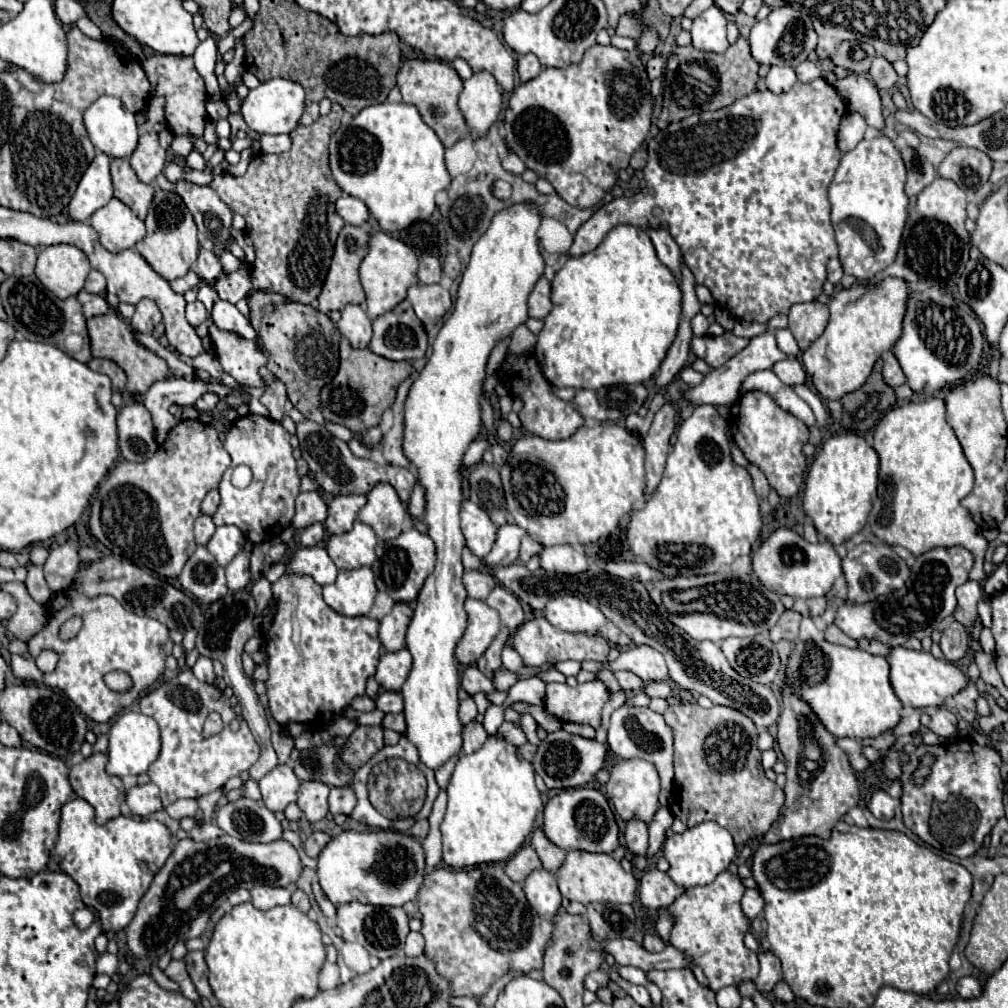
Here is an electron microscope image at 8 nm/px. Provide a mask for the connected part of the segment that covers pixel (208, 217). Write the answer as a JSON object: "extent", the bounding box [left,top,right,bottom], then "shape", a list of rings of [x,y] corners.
{"extent":[176,181,232,257],"shape":[[[188,181],[176,183],[176,193],[192,213],[198,231],[214,243],[214,253],[220,257],[228,251],[232,235],[232,211],[220,201],[216,191],[208,185],[192,185]]]}

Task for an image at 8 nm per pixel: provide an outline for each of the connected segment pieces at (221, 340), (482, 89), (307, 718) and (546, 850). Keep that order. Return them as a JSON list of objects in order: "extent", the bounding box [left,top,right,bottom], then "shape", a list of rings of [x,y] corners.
[{"extent":[210,325,266,387],"shape":[[[210,325],[210,339],[214,355],[228,375],[250,387],[264,387],[260,369],[266,365],[266,357],[262,351],[256,351],[252,341],[234,331],[220,331],[216,325]]]},{"extent":[458,71,502,139],"shape":[[[488,71],[474,73],[464,81],[464,91],[460,93],[458,105],[472,139],[480,139],[496,123],[502,111],[502,89]]]},{"extent":[264,575,380,737],"shape":[[[282,575],[274,585],[272,585],[272,593],[274,593],[274,599],[278,601],[278,609],[276,609],[276,615],[274,615],[274,621],[272,621],[272,627],[270,631],[266,631],[264,639],[266,639],[266,653],[270,655],[270,663],[268,663],[268,671],[270,671],[270,677],[266,681],[266,691],[268,691],[268,699],[270,699],[270,711],[272,711],[272,717],[276,719],[278,725],[282,725],[292,737],[298,737],[300,733],[304,731],[320,731],[326,727],[326,723],[330,723],[332,719],[338,719],[342,715],[342,711],[350,705],[350,701],[356,697],[356,695],[364,695],[364,689],[366,689],[366,679],[370,675],[376,673],[376,663],[380,659],[380,639],[378,639],[378,621],[376,619],[370,619],[370,617],[344,617],[344,615],[338,615],[336,611],[332,611],[324,599],[322,599],[322,587],[318,583],[312,581],[312,577],[302,577],[302,575],[292,575],[292,577],[286,577]]]},{"extent":[532,829,566,873],"shape":[[[536,829],[536,831],[532,833],[532,847],[536,849],[536,853],[538,853],[540,861],[542,861],[542,867],[544,867],[546,871],[556,873],[556,871],[560,869],[560,863],[564,863],[564,855],[566,855],[566,853],[564,853],[560,847],[556,847],[554,843],[550,843],[550,841],[544,837],[542,829]]]}]

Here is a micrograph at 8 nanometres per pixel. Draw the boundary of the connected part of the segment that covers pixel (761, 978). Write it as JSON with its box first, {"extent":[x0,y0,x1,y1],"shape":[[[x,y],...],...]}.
{"extent":[754,951,782,993],"shape":[[[766,951],[766,953],[758,953],[758,959],[760,964],[760,972],[754,981],[756,989],[760,993],[770,993],[774,989],[774,985],[778,981],[782,981],[782,967],[780,967],[780,959]]]}

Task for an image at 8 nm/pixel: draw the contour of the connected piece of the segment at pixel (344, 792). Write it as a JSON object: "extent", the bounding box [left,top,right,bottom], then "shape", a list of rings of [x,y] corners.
{"extent":[328,787,356,815],"shape":[[[332,787],[330,789],[330,797],[328,797],[328,805],[330,805],[330,813],[344,813],[350,815],[354,805],[356,805],[356,795],[352,787]]]}

